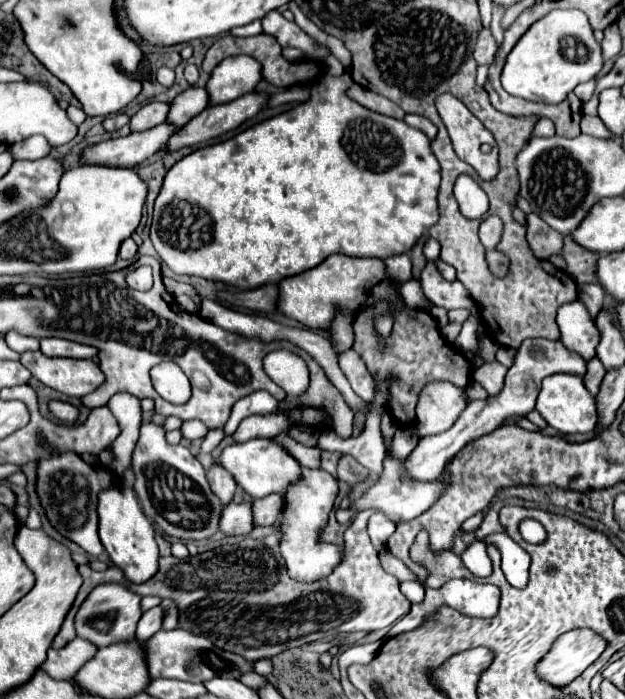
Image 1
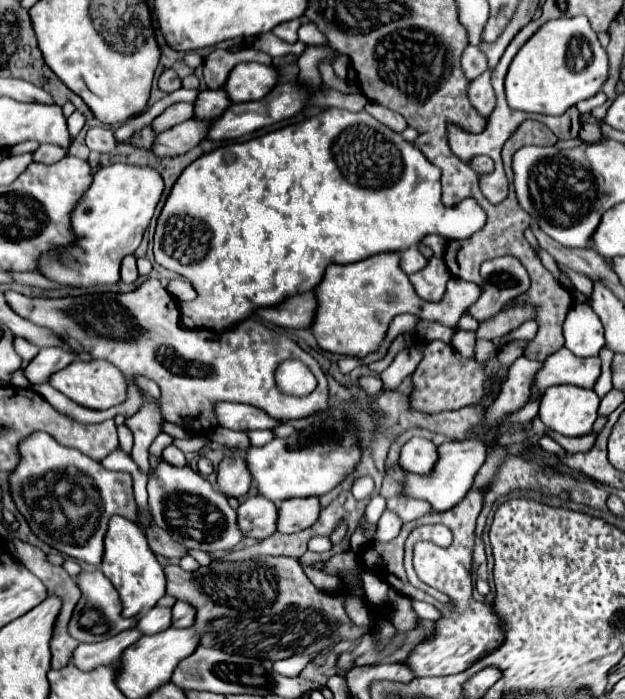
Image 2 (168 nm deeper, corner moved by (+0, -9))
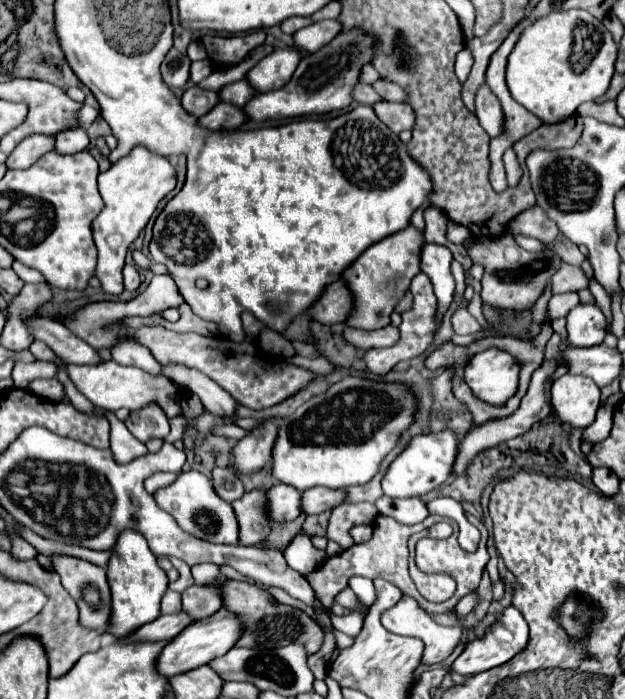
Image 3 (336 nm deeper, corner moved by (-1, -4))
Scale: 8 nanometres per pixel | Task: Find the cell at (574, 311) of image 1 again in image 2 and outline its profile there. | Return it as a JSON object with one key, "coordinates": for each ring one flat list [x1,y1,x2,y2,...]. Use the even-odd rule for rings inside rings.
{"coordinates":[[585,303,571,305,563,325,563,335,565,347,577,357,595,357,605,345,603,325,599,317,595,317,593,309]]}

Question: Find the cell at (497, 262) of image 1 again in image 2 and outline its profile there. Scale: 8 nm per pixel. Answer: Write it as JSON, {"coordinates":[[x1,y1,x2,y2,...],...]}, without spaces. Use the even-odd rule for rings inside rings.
{"coordinates":[[511,255,489,259,481,265,483,293,467,309,475,319,483,321,499,313,509,301,527,293,531,281,519,259]]}

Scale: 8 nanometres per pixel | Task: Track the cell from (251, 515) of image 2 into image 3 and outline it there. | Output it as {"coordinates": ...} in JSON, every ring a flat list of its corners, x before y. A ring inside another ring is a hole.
{"coordinates":[[286,484,266,490,266,514,272,522,288,522,300,516,300,492]]}

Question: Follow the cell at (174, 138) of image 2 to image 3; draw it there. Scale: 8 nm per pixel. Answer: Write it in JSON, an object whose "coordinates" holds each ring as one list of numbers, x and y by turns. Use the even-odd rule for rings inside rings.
{"coordinates":[[218,102,208,114,198,118,198,124,208,130,236,130,244,124,244,120,246,120,246,116,244,116,242,108]]}

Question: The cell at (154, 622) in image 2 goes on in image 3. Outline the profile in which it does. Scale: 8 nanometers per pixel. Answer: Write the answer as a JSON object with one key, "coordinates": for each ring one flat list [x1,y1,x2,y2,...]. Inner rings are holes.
{"coordinates":[[168,590,168,592,164,594,164,598,162,598,162,614,178,614,180,610,182,610,180,594]]}

